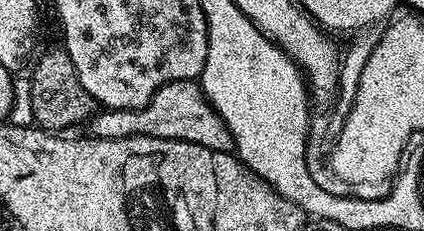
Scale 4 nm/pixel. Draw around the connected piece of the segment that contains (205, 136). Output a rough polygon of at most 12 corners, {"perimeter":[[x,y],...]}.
{"perimeter":[[170,81],[140,109],[96,112],[101,139],[235,144],[200,82]]}

